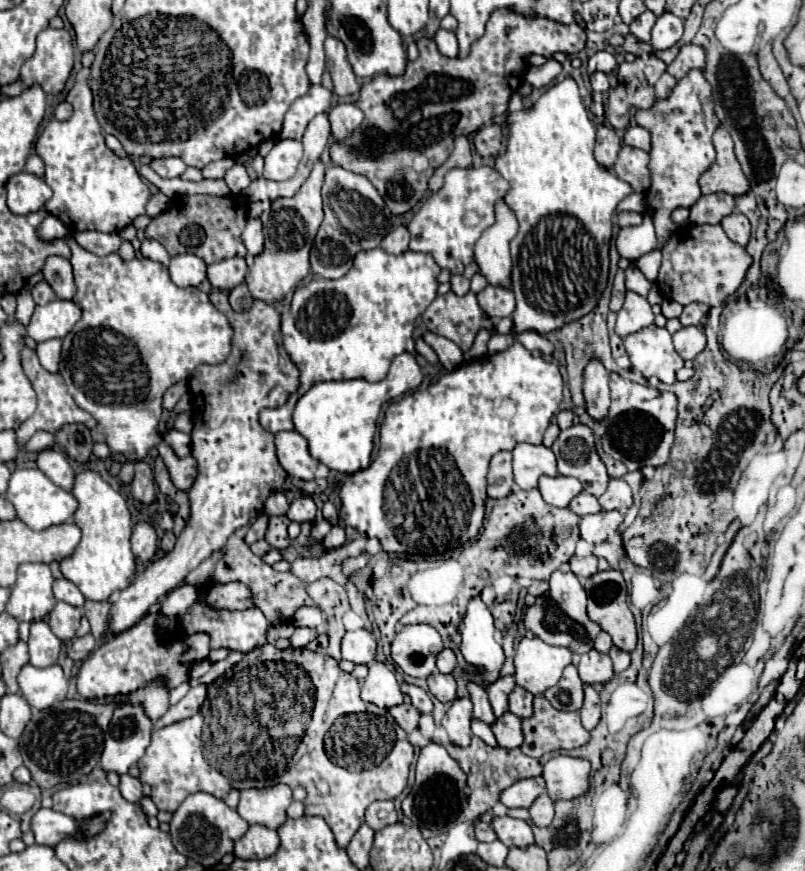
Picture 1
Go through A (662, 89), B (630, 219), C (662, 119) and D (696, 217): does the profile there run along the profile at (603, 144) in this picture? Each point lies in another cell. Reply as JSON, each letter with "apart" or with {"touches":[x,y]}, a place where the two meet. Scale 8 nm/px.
{"A":"apart","B":"apart","C":"apart","D":"apart"}

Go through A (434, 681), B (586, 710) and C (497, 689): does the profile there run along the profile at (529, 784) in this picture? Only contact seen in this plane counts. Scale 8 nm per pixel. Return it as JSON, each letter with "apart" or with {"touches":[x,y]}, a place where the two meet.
{"A":"apart","B":"apart","C":"apart"}

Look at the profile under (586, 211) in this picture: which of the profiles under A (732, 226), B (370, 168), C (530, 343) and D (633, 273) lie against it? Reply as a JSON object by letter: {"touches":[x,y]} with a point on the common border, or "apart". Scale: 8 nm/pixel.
{"A":"apart","B":{"touches":[508,103]},"C":{"touches":[530,330]},"D":"apart"}

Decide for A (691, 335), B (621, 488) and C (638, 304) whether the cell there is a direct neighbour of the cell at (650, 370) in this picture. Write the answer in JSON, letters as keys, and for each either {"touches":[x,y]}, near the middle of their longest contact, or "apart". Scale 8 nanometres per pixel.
{"A":{"touches":[675,349]},"B":"apart","C":{"touches":[637,329]}}

